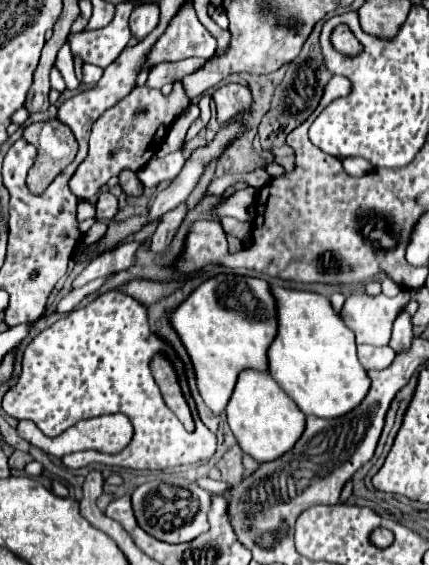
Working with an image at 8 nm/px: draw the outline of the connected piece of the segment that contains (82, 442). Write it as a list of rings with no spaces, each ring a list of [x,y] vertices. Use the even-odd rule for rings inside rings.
[[[109,414],[109,416],[91,418],[91,420],[81,420],[81,422],[77,422],[77,426],[71,426],[65,434],[49,438],[35,424],[29,424],[27,420],[21,420],[17,424],[17,434],[23,440],[27,440],[29,444],[33,444],[39,450],[43,450],[45,454],[61,458],[65,454],[73,454],[73,452],[81,452],[81,450],[97,450],[97,452],[105,452],[105,454],[117,454],[131,442],[133,426],[131,426],[129,418],[125,418],[123,414]]]

